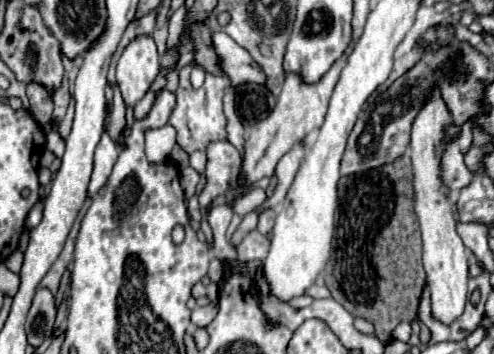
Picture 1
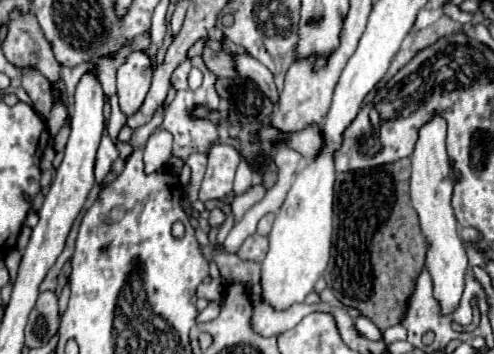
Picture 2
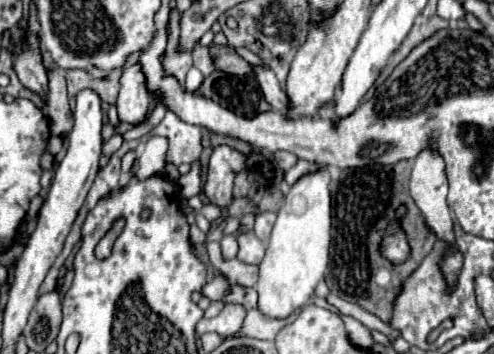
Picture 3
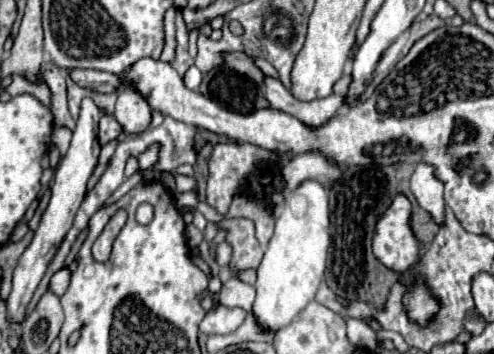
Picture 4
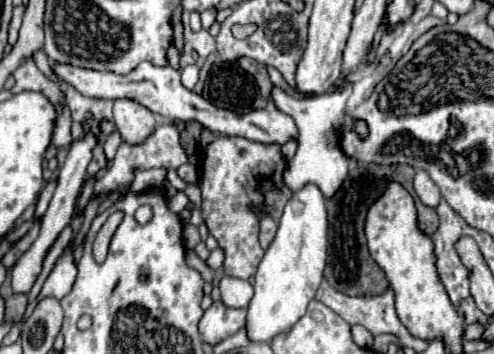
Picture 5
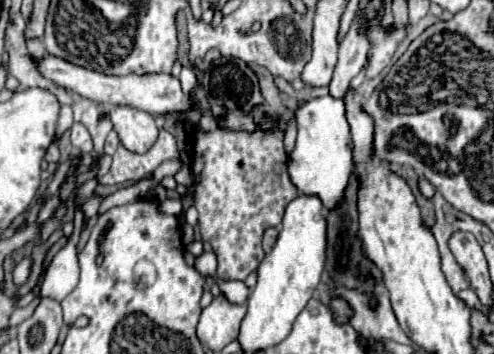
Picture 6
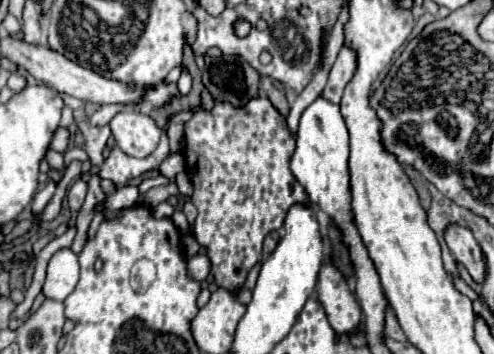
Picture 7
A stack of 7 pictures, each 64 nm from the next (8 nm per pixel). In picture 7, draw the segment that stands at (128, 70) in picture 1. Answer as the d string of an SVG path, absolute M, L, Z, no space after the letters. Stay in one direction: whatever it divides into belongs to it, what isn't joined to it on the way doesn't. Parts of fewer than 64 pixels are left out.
M138 110L118 112L110 120L110 128L116 138L116 146L136 158L152 154L162 134L156 122L148 114Z

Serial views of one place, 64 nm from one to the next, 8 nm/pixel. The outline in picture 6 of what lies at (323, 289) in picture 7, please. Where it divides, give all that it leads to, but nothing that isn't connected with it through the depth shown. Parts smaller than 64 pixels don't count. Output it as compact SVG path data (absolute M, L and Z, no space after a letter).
M334 300L332 302L332 312L334 312L334 316L336 316L336 320L340 320L340 322L348 322L348 318L350 318L350 308L342 302L342 300Z

